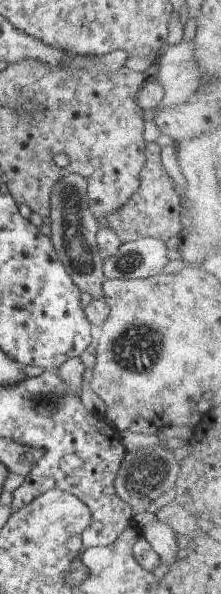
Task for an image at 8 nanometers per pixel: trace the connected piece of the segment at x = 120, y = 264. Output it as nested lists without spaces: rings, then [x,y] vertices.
[[[141,238],[124,242],[117,253],[105,258],[102,272],[114,280],[144,280],[162,273],[169,261],[165,242],[155,238]]]

